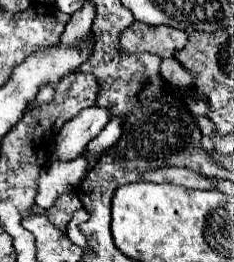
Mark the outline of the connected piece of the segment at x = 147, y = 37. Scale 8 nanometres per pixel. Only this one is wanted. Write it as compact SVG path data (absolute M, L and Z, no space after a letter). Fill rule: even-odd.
M134 23L120 33L120 47L126 53L152 53L162 59L174 57L188 43L188 35L168 25L146 25Z

